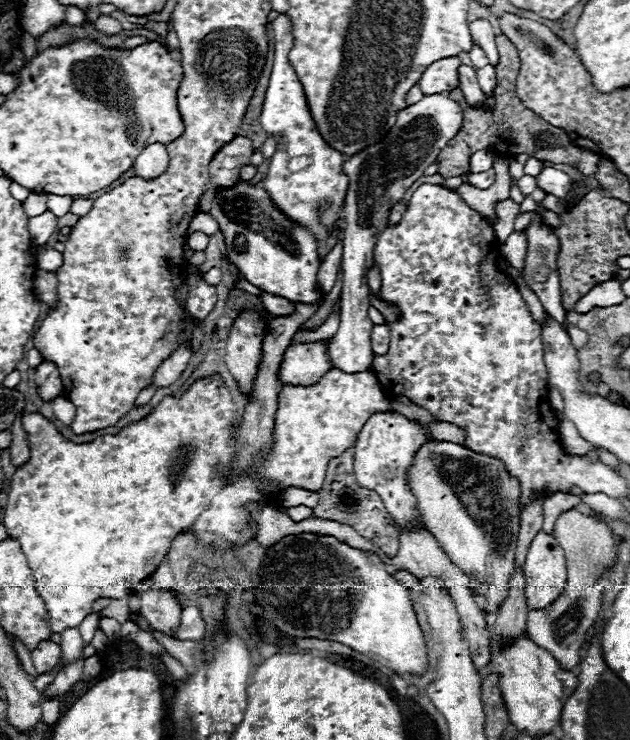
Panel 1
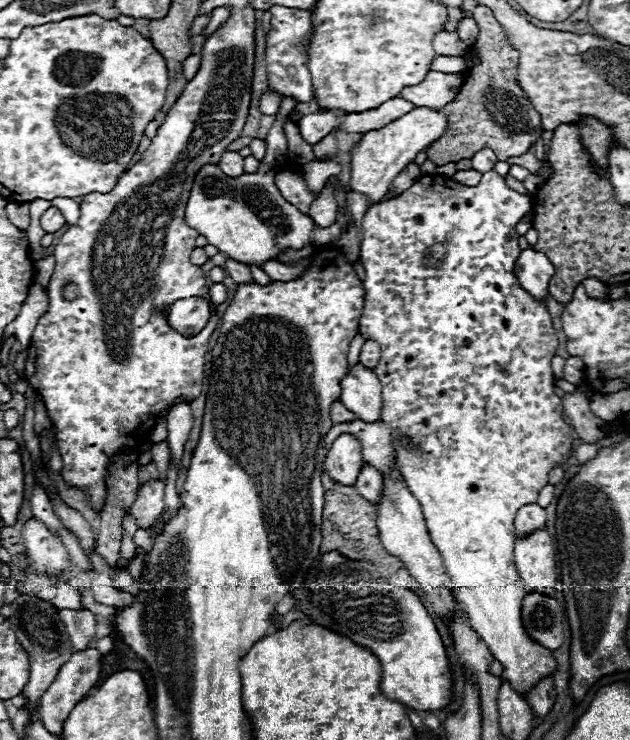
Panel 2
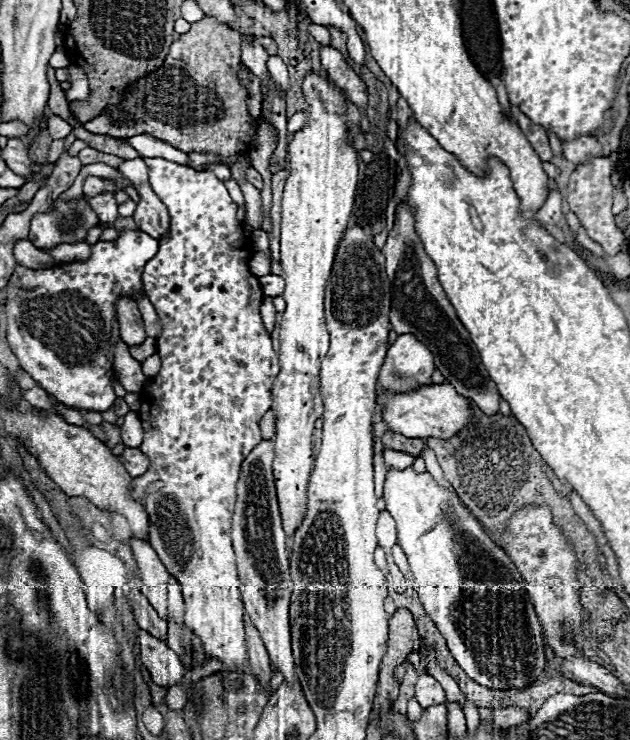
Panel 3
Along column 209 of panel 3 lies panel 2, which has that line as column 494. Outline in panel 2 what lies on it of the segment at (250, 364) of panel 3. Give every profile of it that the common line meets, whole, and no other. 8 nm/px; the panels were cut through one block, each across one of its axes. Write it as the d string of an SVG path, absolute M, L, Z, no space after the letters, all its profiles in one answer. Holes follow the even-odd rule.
M494 170L484 172L482 180L476 186L462 186L456 184L454 180L432 174L432 176L422 176L406 194L400 194L398 198L392 198L384 204L372 206L364 220L362 220L362 230L364 230L364 240L360 248L360 260L364 266L364 308L362 308L362 318L358 320L358 334L364 340L374 340L378 342L382 354L380 354L380 364L374 368L374 374L378 376L382 384L382 420L390 426L394 426L394 436L408 436L410 446L400 446L396 444L396 460L400 464L400 472L406 480L406 486L410 492L416 496L416 500L422 506L422 514L426 520L426 528L430 534L430 540L438 548L446 574L452 580L454 594L462 606L462 610L468 612L472 628L482 636L486 642L488 650L494 654L494 658L504 666L502 680L508 680L522 696L546 674L552 674L556 670L556 662L550 654L550 650L538 646L524 630L522 626L522 598L526 596L526 586L520 580L514 564L514 516L520 506L528 502L536 502L540 490L548 484L548 472L554 464L560 464L562 458L566 460L572 452L572 426L564 420L562 412L562 402L554 394L554 374L550 368L550 360L556 356L558 348L558 336L552 326L550 312L544 302L538 302L532 298L518 282L514 274L514 264L520 256L520 246L518 246L518 232L516 224L522 220L522 216L530 210L530 198L518 194L516 190L508 188L504 178L496 174Z

